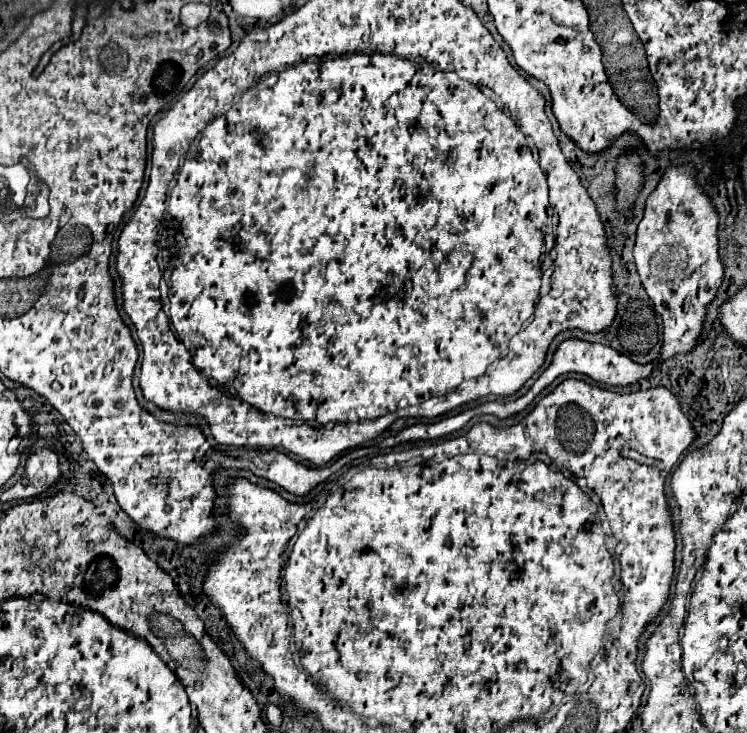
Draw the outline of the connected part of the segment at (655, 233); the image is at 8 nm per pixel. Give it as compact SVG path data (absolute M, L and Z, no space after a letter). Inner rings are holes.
M675 166L667 168L663 180L647 200L645 216L637 228L633 254L643 288L655 302L655 312L665 316L665 344L661 358L665 360L675 354L693 352L703 330L707 306L713 302L723 282L723 264L719 260L717 242L717 214L711 200L697 186L693 166L687 170ZM693 214L697 214L699 222L689 228L689 224L693 224Z

